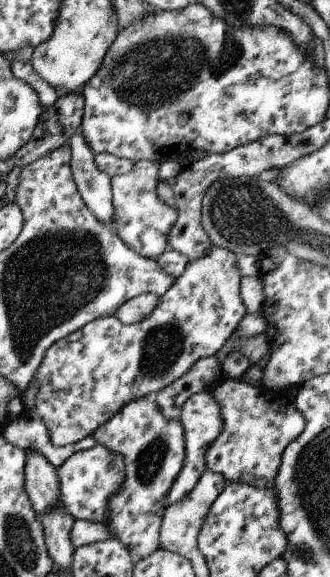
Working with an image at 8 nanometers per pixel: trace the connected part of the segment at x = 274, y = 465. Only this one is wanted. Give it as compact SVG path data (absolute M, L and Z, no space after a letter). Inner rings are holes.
M228 378L224 383L216 386L212 392L214 394L214 399L216 399L218 405L220 405L222 421L225 421L225 425L222 427L222 433L216 437L216 441L214 441L214 443L208 447L208 451L206 451L205 460L208 469L222 475L228 483L246 483L246 485L253 485L254 487L258 487L258 489L273 489L281 467L282 452L288 447L289 443L292 443L296 437L300 436L301 433L305 431L305 415L301 413L301 409L298 409L298 406L294 401L287 401L286 397L282 396L279 392L264 387L254 387L253 385L246 383L243 379L234 380Z

